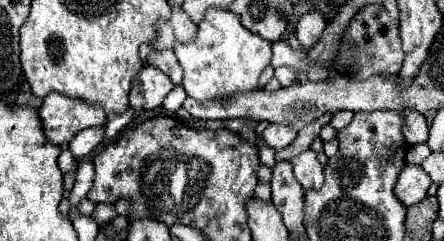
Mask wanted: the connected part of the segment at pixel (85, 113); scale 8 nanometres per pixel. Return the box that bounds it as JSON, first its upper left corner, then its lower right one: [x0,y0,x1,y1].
[39,93,105,145]

